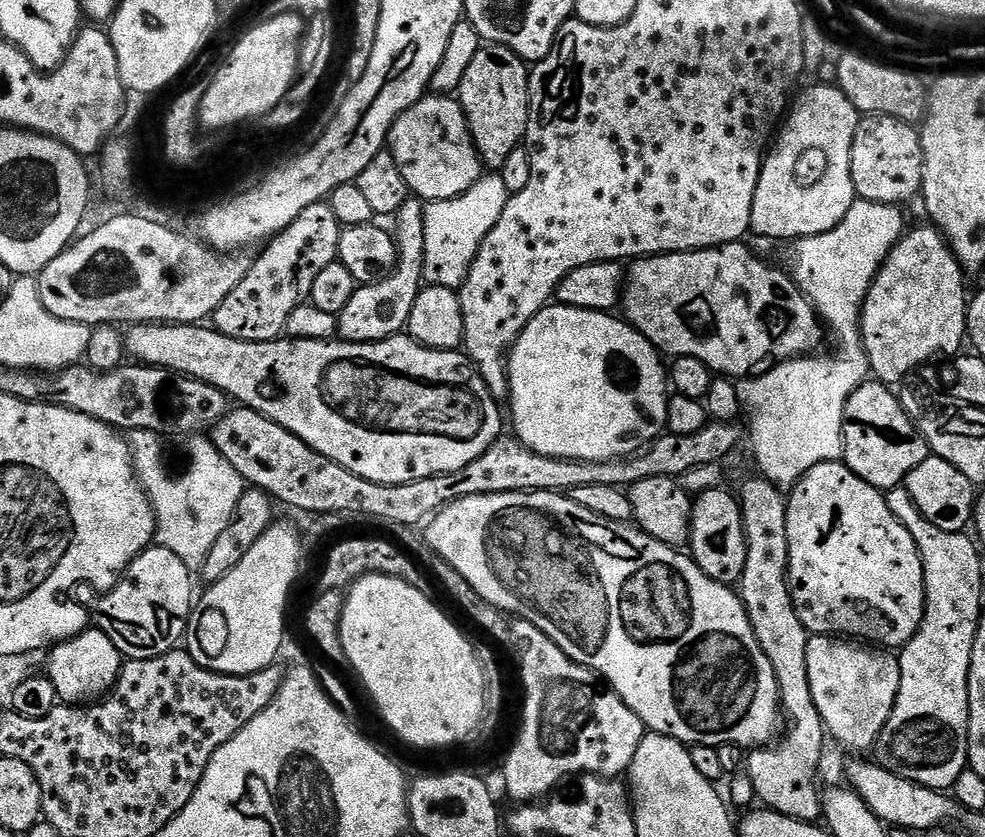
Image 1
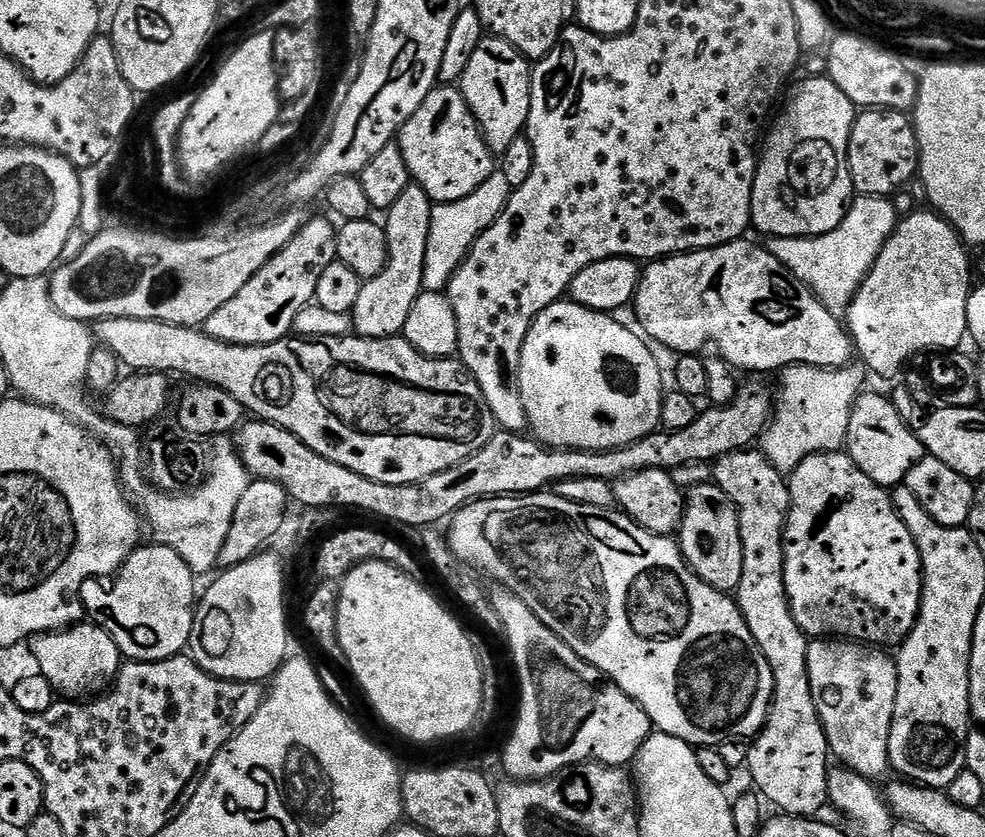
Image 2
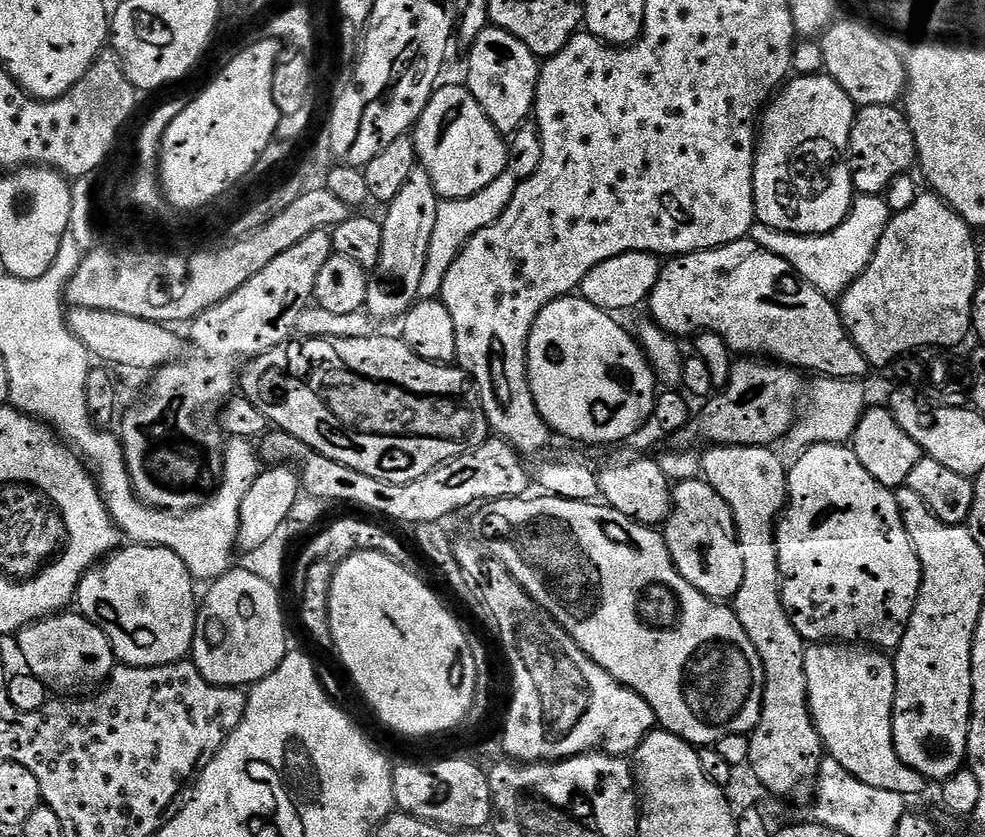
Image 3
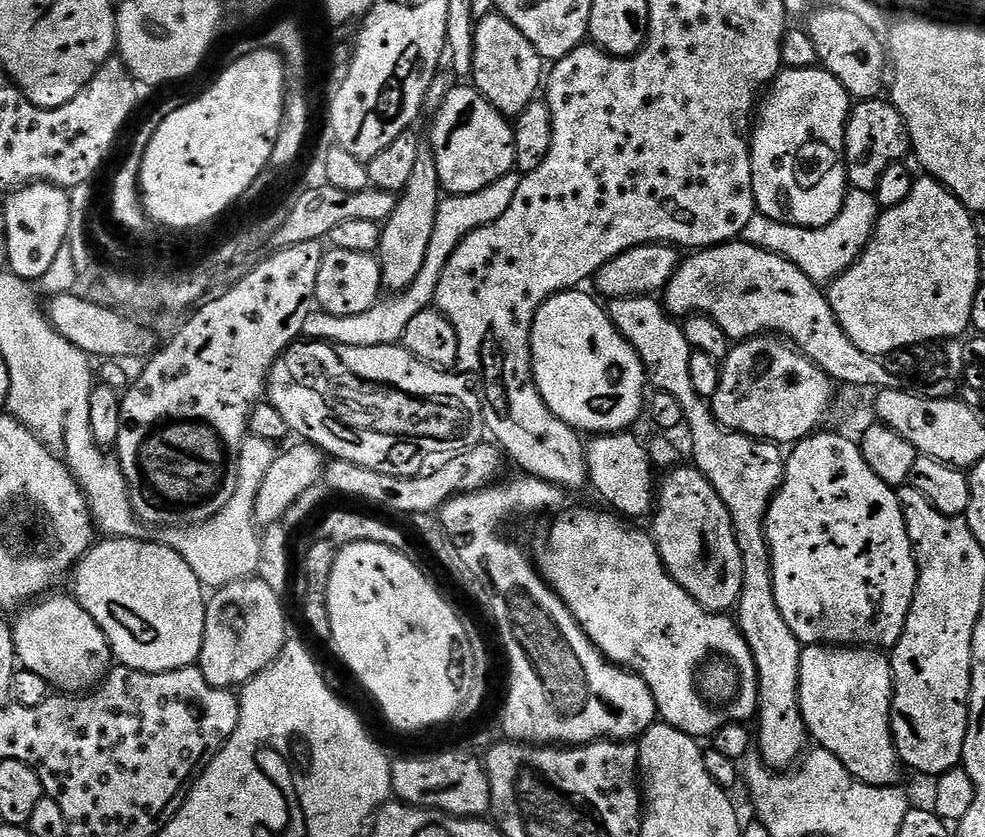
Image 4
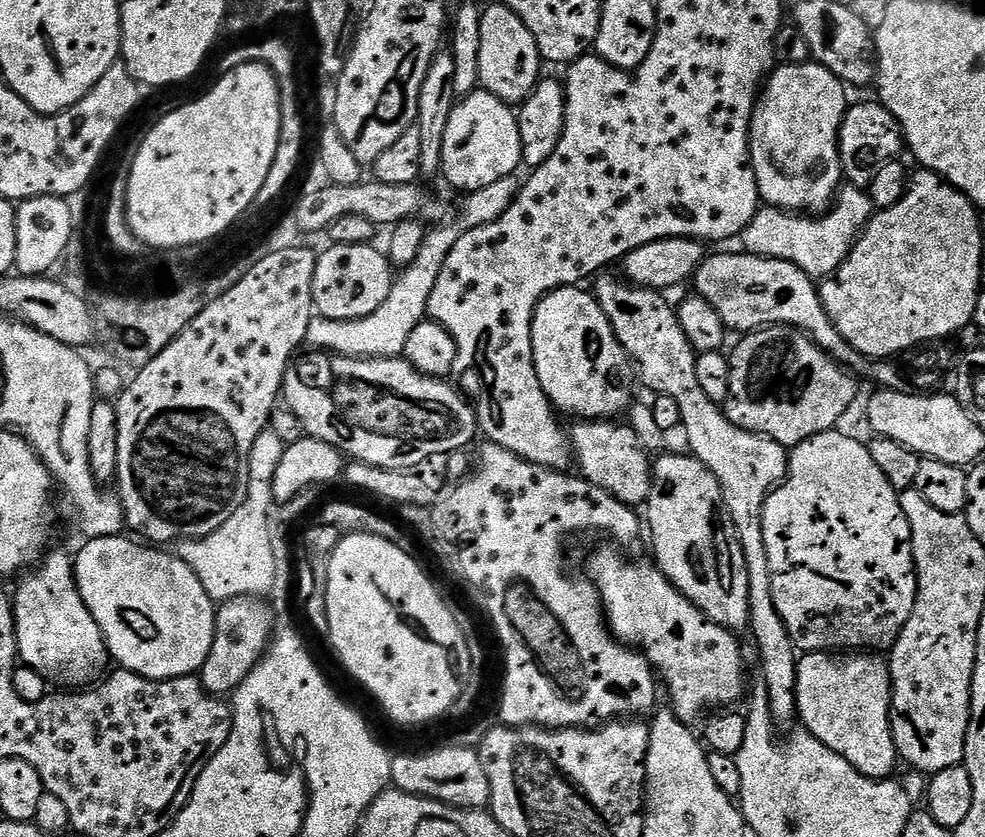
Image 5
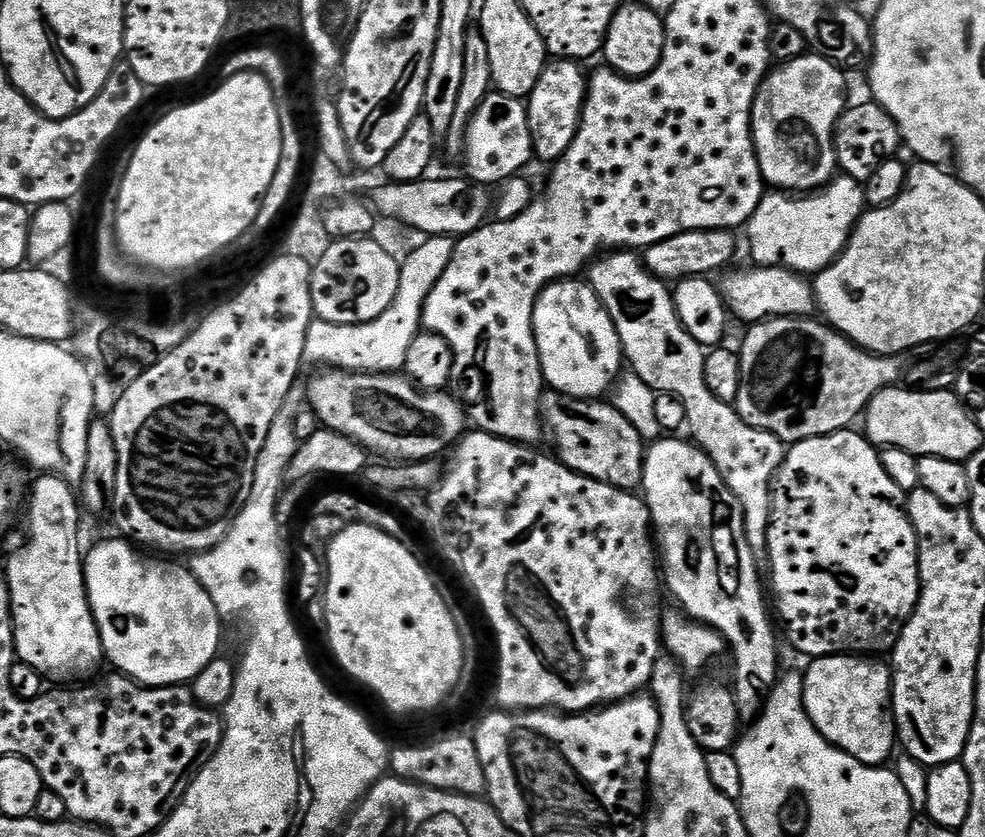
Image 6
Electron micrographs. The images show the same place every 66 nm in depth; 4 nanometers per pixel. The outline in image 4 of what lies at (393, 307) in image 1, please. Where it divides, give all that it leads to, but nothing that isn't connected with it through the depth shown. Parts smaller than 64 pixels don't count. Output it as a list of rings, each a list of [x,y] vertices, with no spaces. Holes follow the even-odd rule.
[[[421,142],[418,146],[418,158],[413,167],[410,182],[406,182],[404,191],[399,193],[394,214],[384,221],[380,230],[380,282],[383,291],[388,294],[403,294],[426,262],[426,246],[430,246],[430,234],[434,234],[436,211],[440,208],[442,189],[438,178],[438,162],[434,162],[434,150],[431,143]]]

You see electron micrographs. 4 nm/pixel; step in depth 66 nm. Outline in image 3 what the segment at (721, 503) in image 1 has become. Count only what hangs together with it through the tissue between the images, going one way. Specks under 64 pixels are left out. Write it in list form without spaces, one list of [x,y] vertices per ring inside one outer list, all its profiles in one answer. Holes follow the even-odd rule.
[[[691,480],[672,490],[672,512],[662,528],[666,546],[676,568],[702,594],[717,602],[731,601],[742,586],[742,550],[736,537],[736,523],[730,506],[708,485],[707,480]]]

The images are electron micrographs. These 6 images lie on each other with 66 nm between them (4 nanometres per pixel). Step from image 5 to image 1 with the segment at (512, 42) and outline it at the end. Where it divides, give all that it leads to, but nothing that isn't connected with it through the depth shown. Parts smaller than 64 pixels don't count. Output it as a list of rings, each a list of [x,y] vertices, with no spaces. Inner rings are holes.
[[[497,44],[481,46],[474,54],[474,62],[466,69],[466,78],[462,78],[458,99],[470,126],[474,146],[480,155],[480,163],[485,169],[498,170],[514,154],[514,150],[525,143],[528,134],[528,77],[529,65],[518,54]]]

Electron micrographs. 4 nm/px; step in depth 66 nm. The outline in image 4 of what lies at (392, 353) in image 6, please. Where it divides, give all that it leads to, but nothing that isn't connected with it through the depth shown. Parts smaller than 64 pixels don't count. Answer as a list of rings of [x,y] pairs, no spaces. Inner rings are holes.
[[[510,171],[502,178],[498,178],[498,182],[490,182],[490,186],[474,190],[474,194],[445,195],[441,199],[439,210],[436,211],[434,234],[430,234],[430,246],[426,246],[426,262],[422,262],[418,278],[414,278],[414,282],[403,294],[393,295],[388,301],[385,299],[376,303],[370,310],[353,316],[331,316],[326,311],[314,310],[306,318],[303,335],[346,346],[382,346],[403,341],[406,322],[410,322],[410,318],[414,318],[414,314],[418,314],[422,309],[433,307],[438,282],[442,278],[446,262],[450,262],[450,254],[458,250],[460,243],[471,232],[494,223],[498,218],[502,218],[502,214],[506,214],[506,210],[510,210],[510,202],[514,202],[514,194],[518,194],[520,182],[521,177],[515,171]]]

